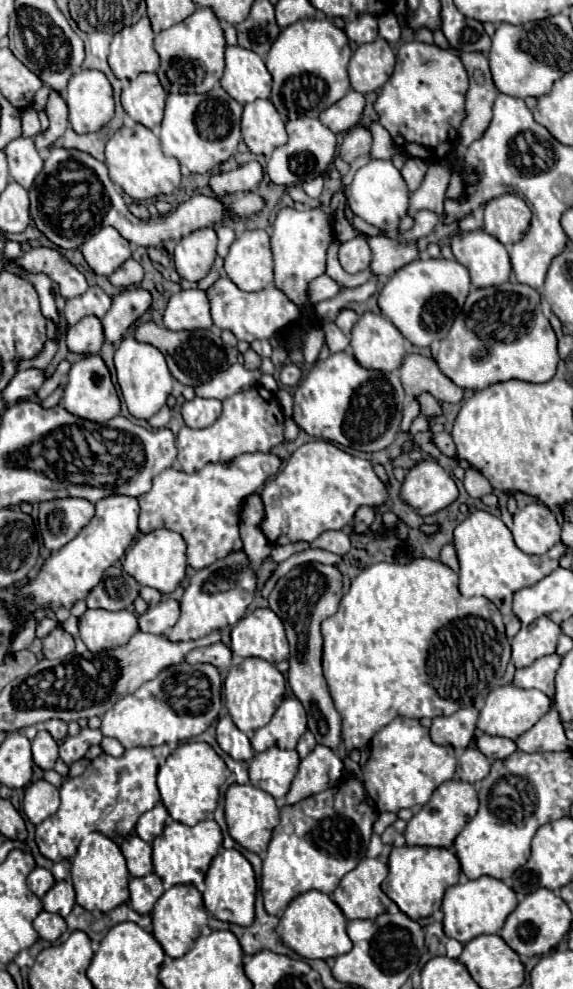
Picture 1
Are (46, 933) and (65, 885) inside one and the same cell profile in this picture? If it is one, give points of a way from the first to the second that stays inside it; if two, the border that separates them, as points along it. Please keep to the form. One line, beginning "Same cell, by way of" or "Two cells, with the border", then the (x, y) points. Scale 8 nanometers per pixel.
Two cells, with the border (44, 909), (47, 912), (60, 914), (65, 919)

